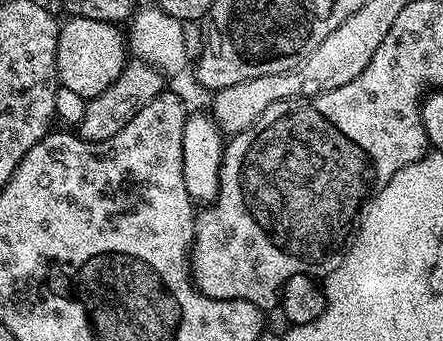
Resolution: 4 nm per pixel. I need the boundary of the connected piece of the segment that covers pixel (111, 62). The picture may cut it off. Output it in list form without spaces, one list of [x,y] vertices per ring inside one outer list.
[[[68,17],[60,25],[55,61],[56,79],[80,100],[100,95],[120,75],[126,63],[126,35],[118,25],[89,17]]]

